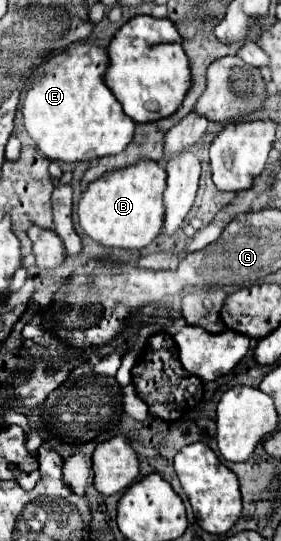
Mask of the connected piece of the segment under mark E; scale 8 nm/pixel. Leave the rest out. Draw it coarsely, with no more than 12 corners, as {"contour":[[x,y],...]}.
{"contour":[[71,44],[23,102],[57,162],[119,154],[135,122],[105,84],[109,52]]}

